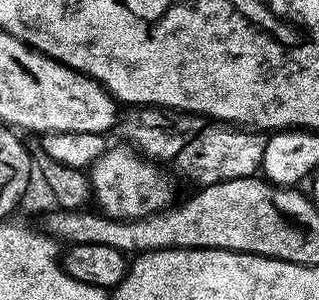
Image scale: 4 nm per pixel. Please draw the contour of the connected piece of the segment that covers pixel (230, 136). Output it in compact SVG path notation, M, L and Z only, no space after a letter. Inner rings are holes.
M206 124L198 136L194 136L194 140L190 140L190 144L178 152L174 160L175 173L193 182L196 188L226 180L250 178L259 171L267 143L267 137L255 128L241 128L235 124Z

